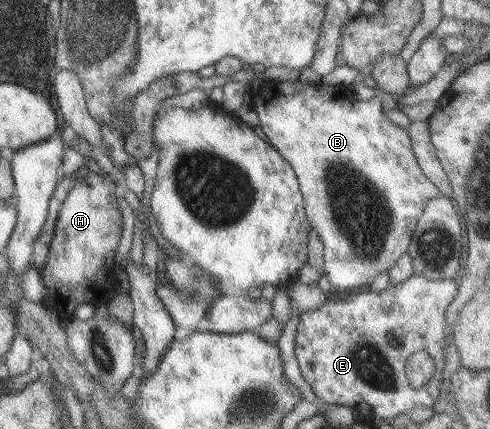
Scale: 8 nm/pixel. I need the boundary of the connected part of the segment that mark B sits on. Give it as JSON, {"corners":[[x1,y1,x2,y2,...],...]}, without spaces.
{"corners":[[299,79,292,80,268,80,265,81,251,93,251,107,255,110,259,117,259,127,263,129,263,133,267,135,269,143,275,150,284,157,291,165,296,174,298,183,300,184,300,193,304,198,306,217,310,227,317,232,321,243,324,247,324,266,323,276,325,276,334,288,334,296,343,296,349,292,356,292,366,289,377,276,383,272,388,272,397,260,408,251,409,244,418,220,421,218,423,210,427,207,427,203,437,197,442,197,441,191,422,173,417,164,415,155,411,150,411,137,404,128,393,124,385,115,381,98,374,96,367,101,359,101,354,97,351,86,329,85,323,83,302,83]]}

